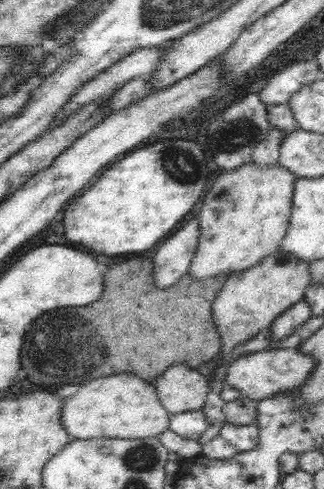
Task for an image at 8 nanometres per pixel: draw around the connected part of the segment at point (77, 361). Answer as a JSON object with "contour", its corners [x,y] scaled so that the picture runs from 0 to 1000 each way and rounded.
{"contour":[[[404,528],[386,536],[367,536],[355,544],[324,544],[324,593],[312,609],[262,630],[170,630],[164,638],[145,638],[102,654],[96,671],[77,683],[59,736],[71,757],[83,761],[90,781],[102,785],[262,785],[281,773],[312,773],[361,761],[410,761],[423,769],[441,769],[441,777],[466,777],[503,757],[515,757],[528,744],[571,744],[586,753],[651,736],[679,720],[679,687],[654,656],[651,622],[670,597],[688,587],[713,560],[676,560],[627,577],[596,573],[590,564],[565,564],[546,581],[528,589],[485,593],[472,585],[472,560],[466,560],[466,532],[429,532]]]}

